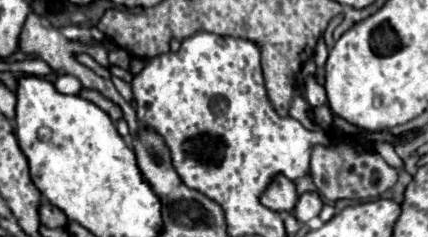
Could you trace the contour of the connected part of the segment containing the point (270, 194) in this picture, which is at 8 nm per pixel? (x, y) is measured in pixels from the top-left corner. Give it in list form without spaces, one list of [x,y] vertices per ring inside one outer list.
[[[278,175],[266,189],[266,193],[260,197],[262,205],[270,207],[272,211],[292,211],[294,209],[294,201],[298,201],[298,193],[296,193],[296,185],[284,177]]]

